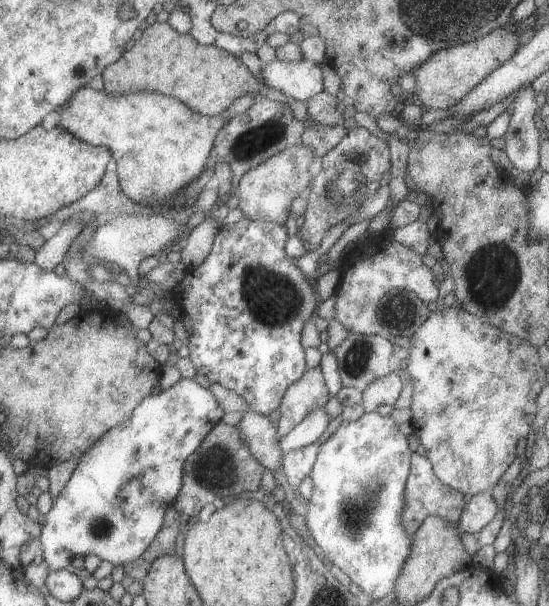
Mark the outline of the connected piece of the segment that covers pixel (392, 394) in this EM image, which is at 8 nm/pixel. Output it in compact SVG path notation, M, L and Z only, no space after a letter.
M396 370L373 380L365 390L362 391L360 404L364 413L375 411L377 406L393 406L397 400L402 387L405 385L400 373Z

